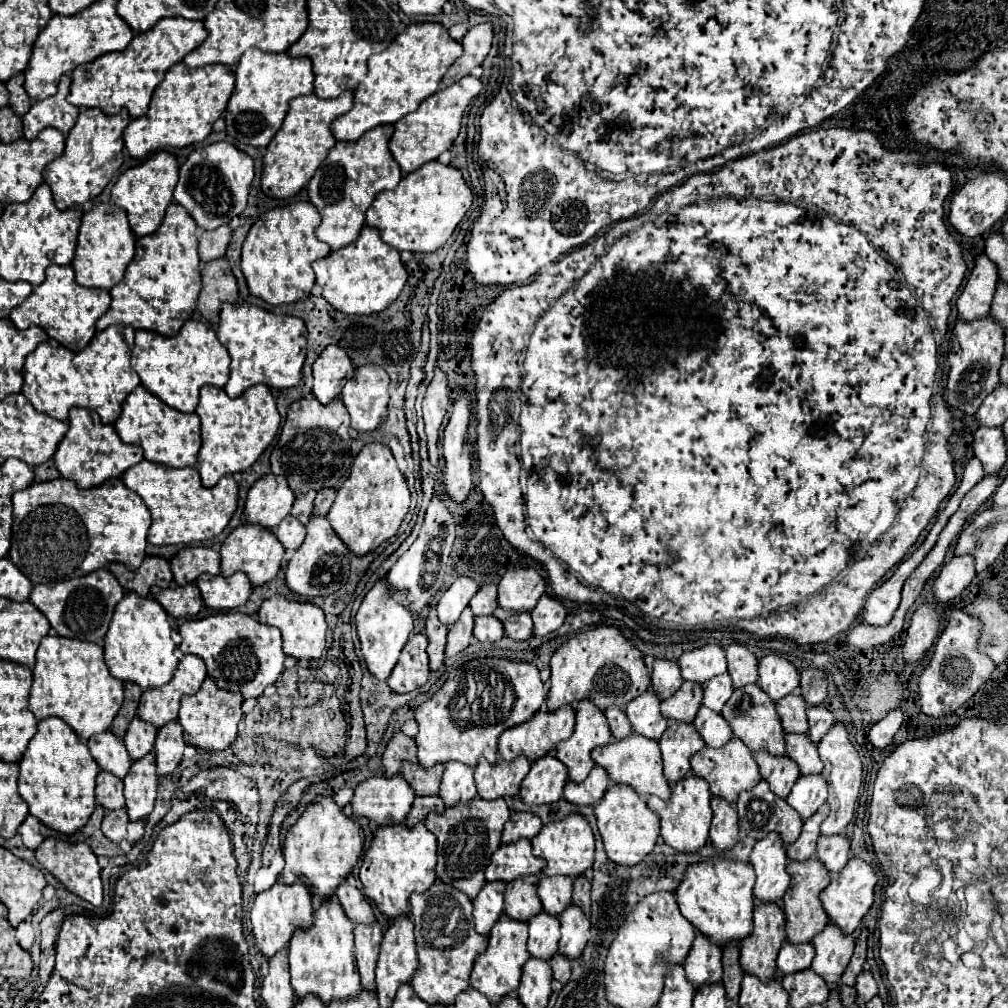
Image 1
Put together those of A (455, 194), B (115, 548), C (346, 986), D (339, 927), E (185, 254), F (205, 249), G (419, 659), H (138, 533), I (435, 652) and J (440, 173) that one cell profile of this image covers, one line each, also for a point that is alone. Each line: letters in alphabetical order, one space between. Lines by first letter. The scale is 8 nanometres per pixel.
A J
B H
C D
E
F
G
I

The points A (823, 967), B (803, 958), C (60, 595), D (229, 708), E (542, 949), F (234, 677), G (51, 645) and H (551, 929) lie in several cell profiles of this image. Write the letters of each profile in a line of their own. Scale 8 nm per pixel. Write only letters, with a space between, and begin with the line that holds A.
A
B
C
D
E H
F
G

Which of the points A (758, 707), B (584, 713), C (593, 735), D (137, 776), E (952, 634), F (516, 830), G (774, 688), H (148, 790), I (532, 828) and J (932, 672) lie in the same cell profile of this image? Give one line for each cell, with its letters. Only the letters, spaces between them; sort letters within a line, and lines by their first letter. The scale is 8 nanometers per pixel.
A
B C
D H
E J
F I
G

